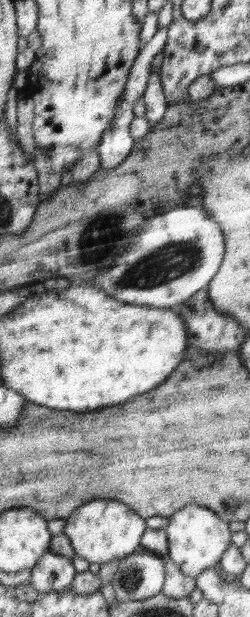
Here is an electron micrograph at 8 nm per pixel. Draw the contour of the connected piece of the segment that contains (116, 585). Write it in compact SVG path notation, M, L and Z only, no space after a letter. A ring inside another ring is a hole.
M138 551L120 562L110 583L118 601L147 600L162 591L166 570L161 555Z

